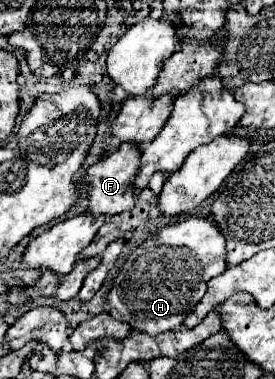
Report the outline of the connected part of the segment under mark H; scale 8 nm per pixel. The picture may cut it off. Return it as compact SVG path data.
M189 217L167 225L133 249L123 263L107 293L109 313L117 321L127 323L133 331L151 337L171 331L183 323L207 293L209 279L221 275L225 269L225 237L209 217Z

